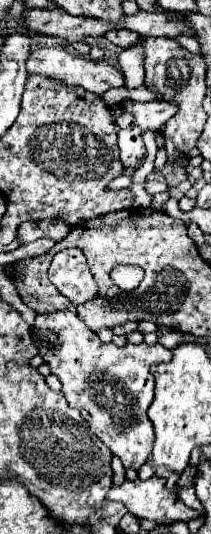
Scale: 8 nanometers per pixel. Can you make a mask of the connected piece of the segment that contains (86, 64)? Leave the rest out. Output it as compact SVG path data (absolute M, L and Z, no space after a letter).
M40 46L40 48L32 50L28 56L28 62L26 62L26 70L30 76L32 74L44 74L44 78L56 78L60 82L68 82L68 86L70 84L82 86L94 94L104 94L110 88L124 86L124 74L120 70L116 70L114 66L110 66L106 62L94 62L90 58L84 58L84 56L72 56L62 46L58 46L58 48Z

